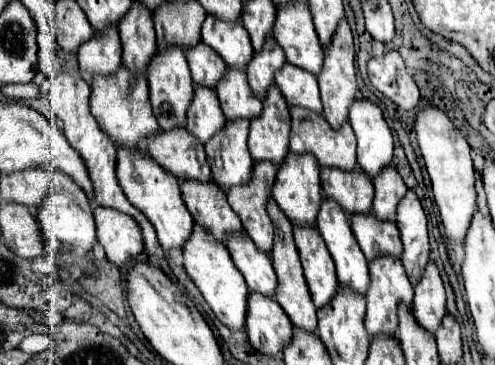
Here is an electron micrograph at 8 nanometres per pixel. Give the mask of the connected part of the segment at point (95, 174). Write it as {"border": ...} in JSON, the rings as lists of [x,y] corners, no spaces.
{"border":[[[63,70],[59,76],[53,78],[53,88],[49,92],[51,104],[53,104],[53,112],[57,114],[57,118],[63,122],[63,134],[67,138],[67,142],[79,152],[79,156],[83,158],[91,184],[93,184],[93,200],[99,206],[105,208],[115,208],[119,212],[125,212],[129,216],[133,216],[137,220],[137,224],[143,230],[143,240],[145,240],[145,250],[155,252],[155,228],[153,224],[145,218],[145,214],[141,210],[137,210],[127,196],[123,194],[117,178],[115,178],[115,154],[117,150],[113,148],[113,144],[109,144],[109,140],[105,140],[105,132],[101,132],[101,128],[97,128],[97,120],[93,120],[93,114],[89,112],[89,96],[91,96],[91,86],[81,78],[79,72],[73,70]]]}

